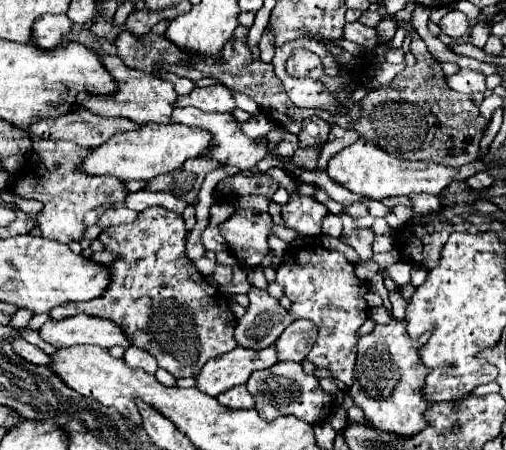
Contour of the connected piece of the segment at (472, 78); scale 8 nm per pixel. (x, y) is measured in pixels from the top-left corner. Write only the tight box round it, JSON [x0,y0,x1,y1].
[447,69,485,93]

